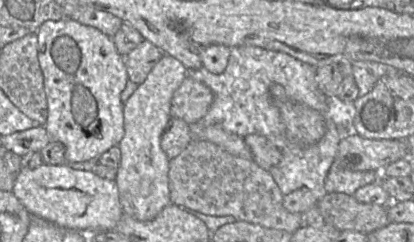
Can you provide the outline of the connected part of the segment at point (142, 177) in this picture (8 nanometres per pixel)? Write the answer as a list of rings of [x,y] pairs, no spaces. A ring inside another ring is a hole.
[[[164,53],[145,81],[124,104],[124,137],[118,144],[121,163],[115,182],[124,214],[138,220],[153,220],[171,203],[169,163],[160,141],[171,117],[170,107],[174,92],[189,75],[189,70],[176,58]]]

